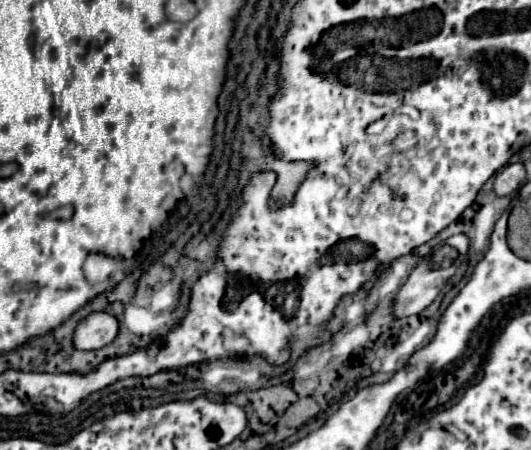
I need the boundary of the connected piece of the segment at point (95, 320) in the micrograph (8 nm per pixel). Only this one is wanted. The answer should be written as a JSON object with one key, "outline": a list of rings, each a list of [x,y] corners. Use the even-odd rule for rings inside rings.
{"outline":[[[95,311],[79,321],[73,333],[73,347],[79,349],[101,349],[109,345],[117,335],[119,323],[113,315],[105,311]]]}

